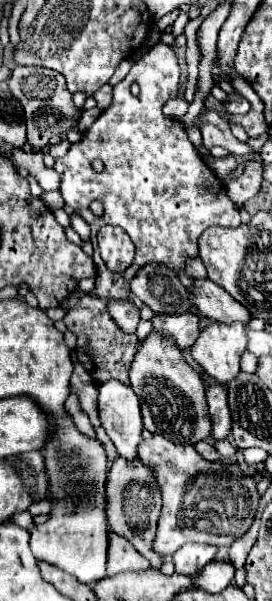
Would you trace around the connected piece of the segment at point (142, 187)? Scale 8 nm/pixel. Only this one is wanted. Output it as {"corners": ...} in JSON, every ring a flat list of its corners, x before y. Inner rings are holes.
{"corners":[[158,43,156,47,148,49,144,57,140,57,130,73,114,87,114,101,112,105,94,121,90,131,84,133,84,141,76,143,70,147,70,151,56,159,54,169,62,177,60,193,70,205,92,229,92,241,96,241,98,229,104,225,118,225,122,227,134,247,136,247,136,257,132,265,122,273,114,275,106,265,98,265,98,277,96,277,96,293,100,297,118,297,118,299,130,299,130,287,128,281,138,273,138,269,146,263,162,263,174,271,182,271,186,259,198,257,198,237,204,233,204,229,212,225,222,225,222,227,238,227,240,225,240,213,238,207,226,197,224,183,214,175,214,171,202,161,198,149,190,143,184,127,180,121,168,119,162,115,162,105,178,95,178,79,180,79,180,69,176,63,174,51],[132,85,138,87,138,93,132,91],[102,159,104,161,104,171,96,173,92,169,92,161],[90,201,102,201,104,203,104,217,94,217,90,211]]}

